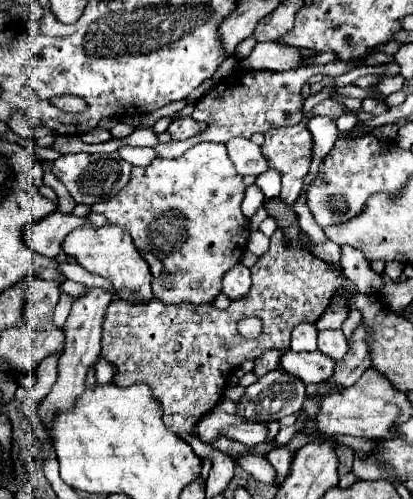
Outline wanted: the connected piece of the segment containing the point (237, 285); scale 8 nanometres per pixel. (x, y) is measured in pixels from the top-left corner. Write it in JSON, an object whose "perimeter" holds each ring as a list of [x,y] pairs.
{"perimeter":[[[238,262],[232,270],[228,270],[228,274],[224,274],[222,292],[236,300],[242,298],[248,290],[250,290],[250,270],[242,262]]]}

